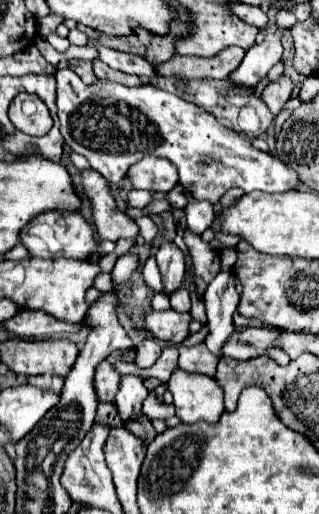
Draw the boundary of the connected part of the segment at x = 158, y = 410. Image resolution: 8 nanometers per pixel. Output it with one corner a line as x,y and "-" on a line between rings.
149,394
149,396
147,396
143,410
145,410
145,416
147,416
149,420
153,420
153,418
165,420
165,418
169,418
169,416
175,414
173,404
163,404
163,402
159,402
159,400
155,398
155,394

